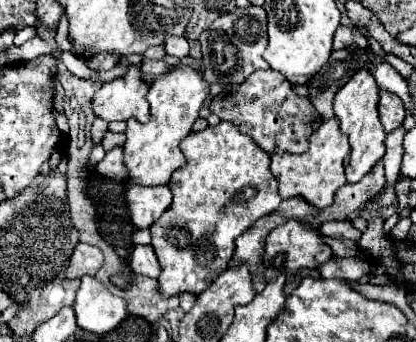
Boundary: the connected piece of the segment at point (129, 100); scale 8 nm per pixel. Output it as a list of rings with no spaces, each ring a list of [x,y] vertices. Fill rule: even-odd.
[[[129,65],[123,77],[107,81],[93,97],[93,111],[105,121],[127,121],[135,117],[141,123],[149,121],[147,89],[149,83],[143,81],[141,69]]]

